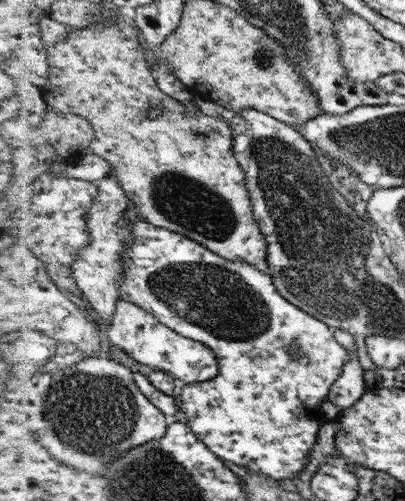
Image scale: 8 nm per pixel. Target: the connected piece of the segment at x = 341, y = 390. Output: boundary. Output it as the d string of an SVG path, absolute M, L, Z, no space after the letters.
M349 355L340 378L330 391L327 400L341 409L351 407L368 393L363 367L354 355Z

